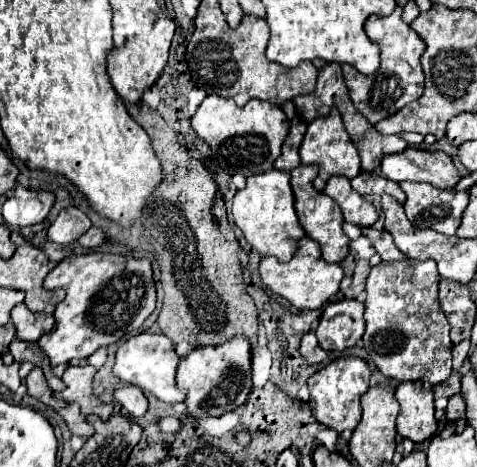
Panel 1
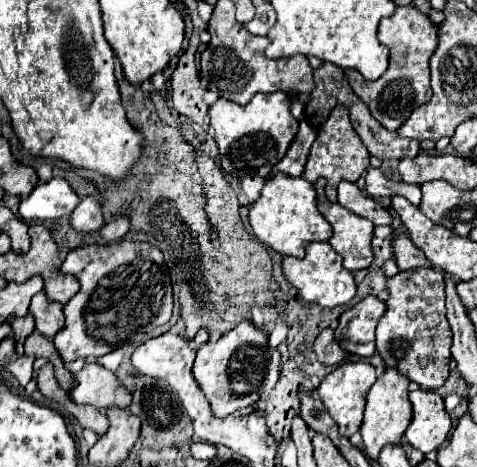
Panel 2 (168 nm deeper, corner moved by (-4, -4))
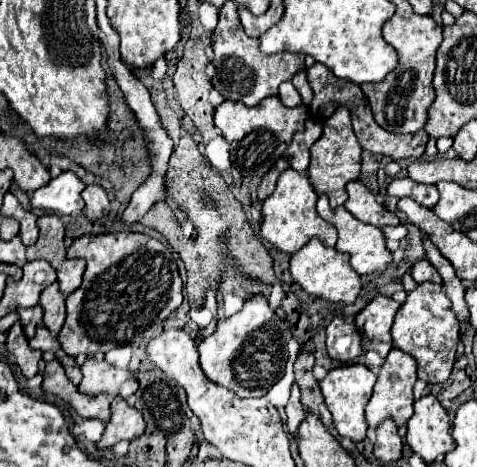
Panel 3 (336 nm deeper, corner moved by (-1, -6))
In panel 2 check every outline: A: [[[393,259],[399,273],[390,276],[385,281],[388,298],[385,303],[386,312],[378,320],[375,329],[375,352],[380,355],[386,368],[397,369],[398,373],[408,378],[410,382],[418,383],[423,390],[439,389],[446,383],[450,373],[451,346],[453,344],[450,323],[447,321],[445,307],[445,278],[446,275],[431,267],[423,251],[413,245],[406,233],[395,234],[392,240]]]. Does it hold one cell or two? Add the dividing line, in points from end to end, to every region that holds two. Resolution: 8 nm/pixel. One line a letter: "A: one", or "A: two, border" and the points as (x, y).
A: two, border (430, 266), (417, 266), (399, 271)

